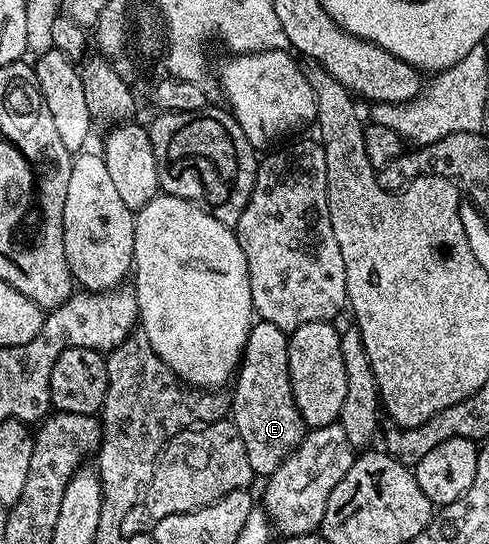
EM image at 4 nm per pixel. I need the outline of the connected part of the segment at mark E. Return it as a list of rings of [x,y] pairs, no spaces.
[[[258,320],[249,328],[249,338],[245,344],[245,352],[241,355],[241,364],[235,374],[232,389],[231,420],[243,439],[243,447],[247,447],[247,459],[251,462],[254,474],[271,474],[293,454],[307,432],[305,421],[295,408],[295,399],[291,391],[289,338],[279,327],[275,327],[275,323]]]

